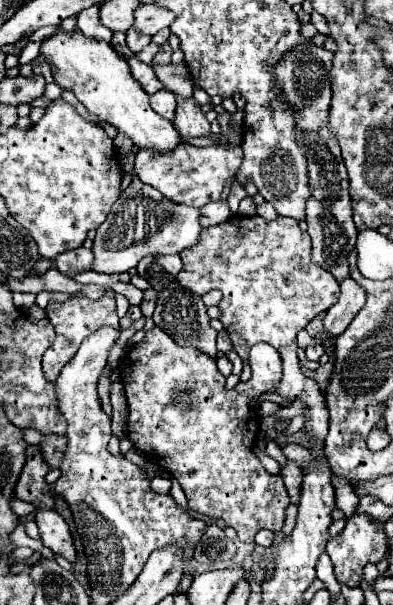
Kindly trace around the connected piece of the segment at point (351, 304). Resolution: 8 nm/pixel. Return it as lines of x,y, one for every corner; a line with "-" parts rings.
354,279
342,281
338,301
324,315
324,329
334,337
340,337
346,331
346,327
352,323
356,313
364,307
364,301
366,293
362,287
358,287

